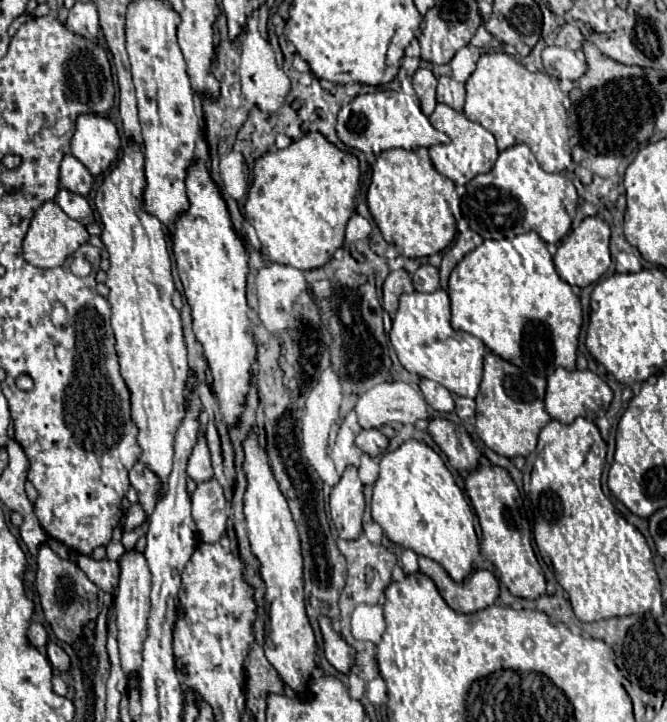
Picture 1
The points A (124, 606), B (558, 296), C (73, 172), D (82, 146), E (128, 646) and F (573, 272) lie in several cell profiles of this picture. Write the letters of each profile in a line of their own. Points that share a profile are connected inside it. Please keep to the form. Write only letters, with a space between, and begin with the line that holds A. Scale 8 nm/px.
A E
B
C
D
F

